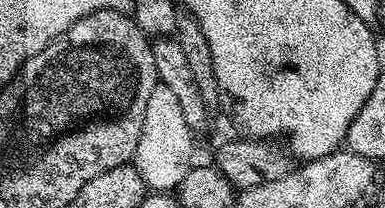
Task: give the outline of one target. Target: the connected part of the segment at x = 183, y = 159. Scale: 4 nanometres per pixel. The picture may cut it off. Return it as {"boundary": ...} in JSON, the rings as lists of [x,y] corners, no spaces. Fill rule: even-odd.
{"boundary":[[[163,83],[155,86],[149,96],[145,120],[142,124],[141,140],[135,149],[133,165],[146,185],[157,192],[176,189],[191,170],[193,159],[193,131],[183,116],[177,96]]]}

